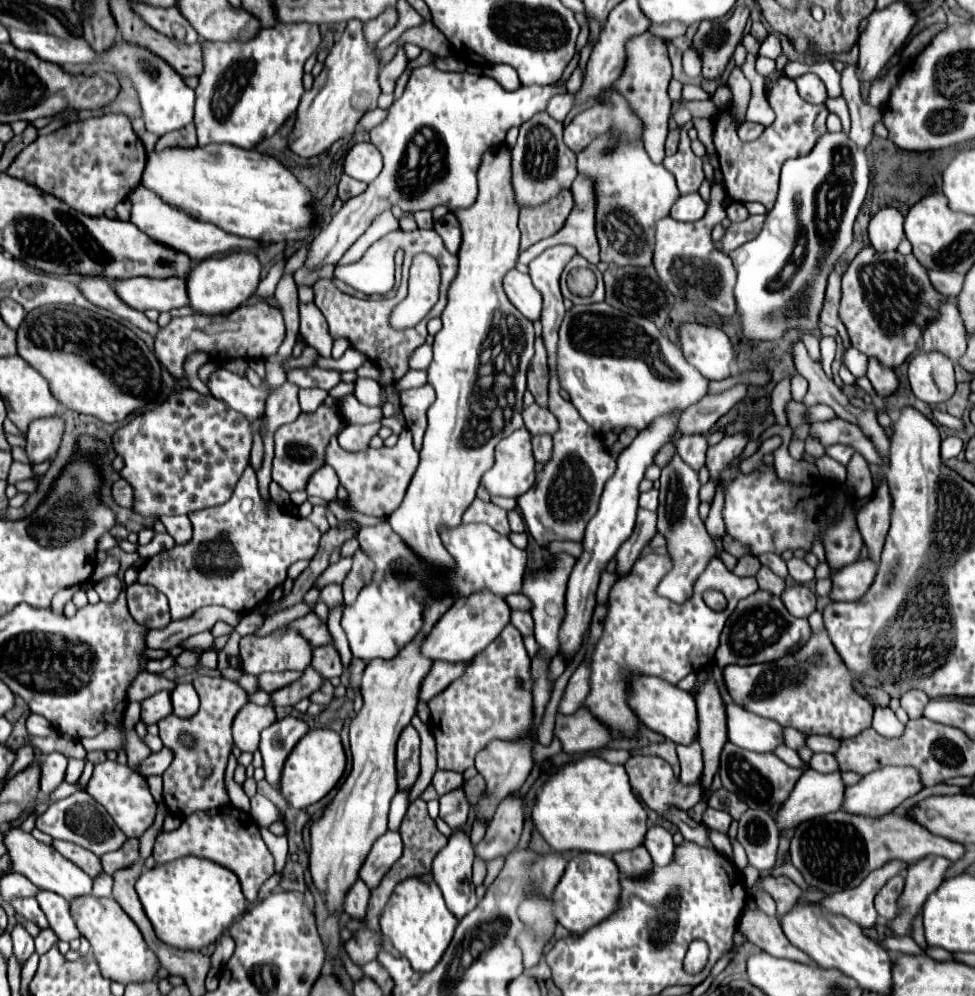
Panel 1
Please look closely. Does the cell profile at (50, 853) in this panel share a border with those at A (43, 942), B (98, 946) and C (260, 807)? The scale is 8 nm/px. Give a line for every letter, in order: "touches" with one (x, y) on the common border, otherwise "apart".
A: apart
B: touches (80, 896)
C: apart

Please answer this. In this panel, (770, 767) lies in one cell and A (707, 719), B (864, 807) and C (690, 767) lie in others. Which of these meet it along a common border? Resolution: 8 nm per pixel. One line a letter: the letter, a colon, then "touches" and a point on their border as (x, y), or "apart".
A: touches (719, 757)
B: apart
C: apart

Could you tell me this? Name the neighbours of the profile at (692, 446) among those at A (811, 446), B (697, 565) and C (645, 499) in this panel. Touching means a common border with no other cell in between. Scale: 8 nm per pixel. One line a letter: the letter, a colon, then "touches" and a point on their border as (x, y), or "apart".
A: apart
B: touches (686, 463)
C: apart

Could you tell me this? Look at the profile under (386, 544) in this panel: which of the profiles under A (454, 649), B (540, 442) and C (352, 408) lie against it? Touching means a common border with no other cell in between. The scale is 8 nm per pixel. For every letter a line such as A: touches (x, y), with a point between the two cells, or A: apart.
A: touches (479, 591)
B: apart
C: apart

